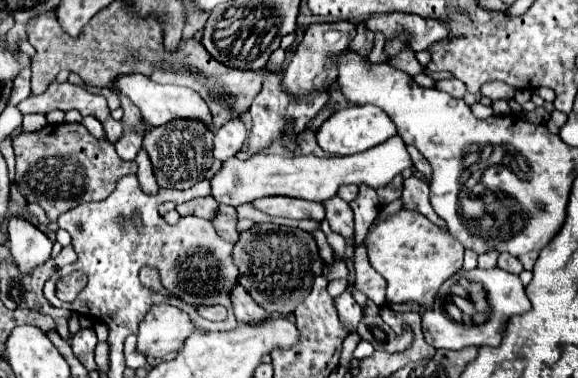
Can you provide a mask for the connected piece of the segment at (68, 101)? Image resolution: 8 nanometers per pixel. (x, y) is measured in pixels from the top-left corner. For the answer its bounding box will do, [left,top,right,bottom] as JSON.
[35,83,123,143]

